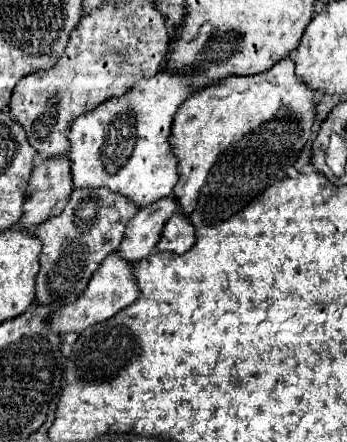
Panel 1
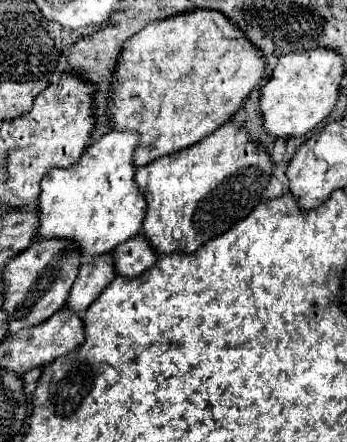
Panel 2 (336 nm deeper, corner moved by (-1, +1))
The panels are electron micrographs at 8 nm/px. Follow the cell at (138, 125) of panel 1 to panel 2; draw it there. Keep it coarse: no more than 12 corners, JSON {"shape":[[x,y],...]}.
{"shape":[[136,133],[40,183],[36,239],[84,265],[136,237]]}

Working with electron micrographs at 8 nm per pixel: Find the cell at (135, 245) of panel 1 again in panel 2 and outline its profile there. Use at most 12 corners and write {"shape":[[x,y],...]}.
{"shape":[[110,253],[80,267],[64,309],[82,313],[112,283]]}

